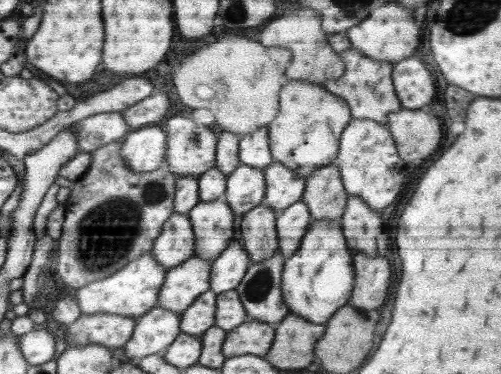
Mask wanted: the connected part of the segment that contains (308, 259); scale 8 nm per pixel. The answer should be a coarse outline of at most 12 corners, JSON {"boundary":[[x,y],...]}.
{"boundary":[[340,220],[312,221],[283,265],[290,313],[326,325],[355,280]]}

